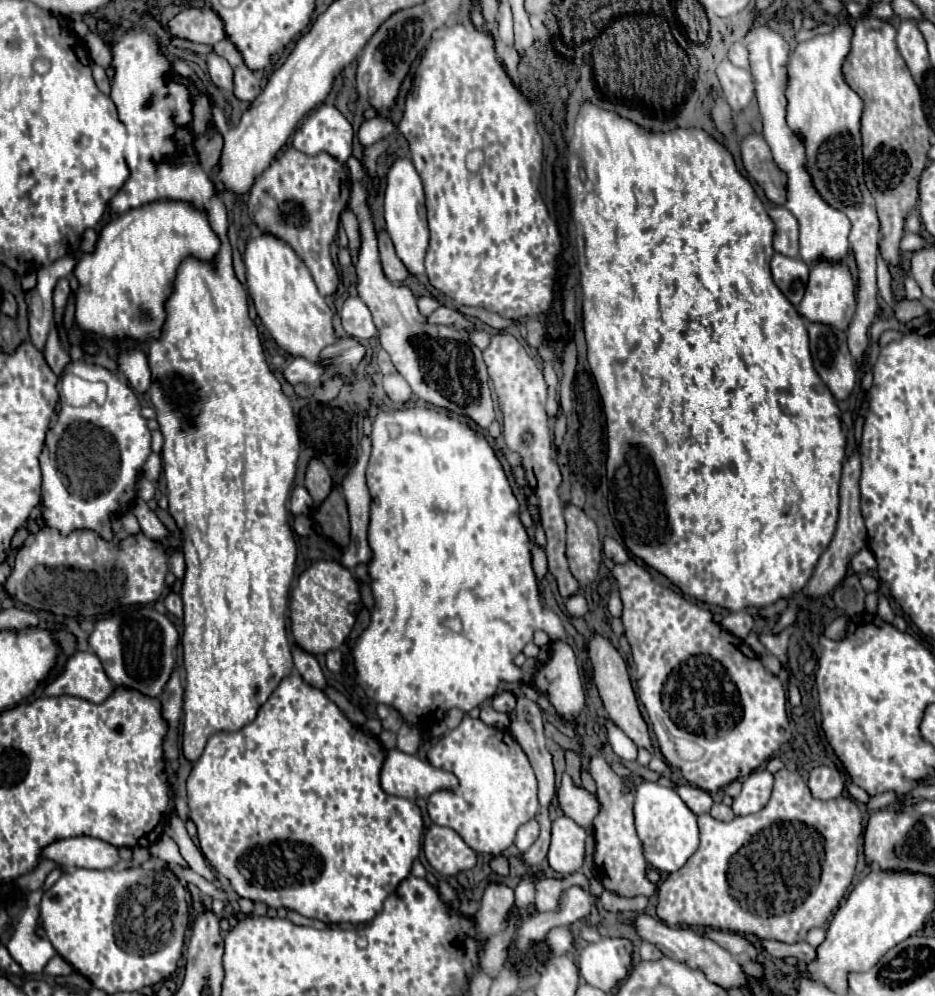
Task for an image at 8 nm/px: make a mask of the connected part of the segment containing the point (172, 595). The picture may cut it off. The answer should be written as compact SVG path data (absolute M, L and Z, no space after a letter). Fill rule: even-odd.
M171 590L171 592L165 596L165 608L167 608L173 616L183 618L183 602L181 602L181 596L179 596L177 592Z

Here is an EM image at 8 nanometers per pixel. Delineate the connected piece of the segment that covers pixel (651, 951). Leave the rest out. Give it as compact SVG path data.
M643 942L643 944L639 946L639 954L641 954L643 960L657 960L657 958L663 958L661 950L657 950L657 946L653 946L653 944L649 944L649 942Z

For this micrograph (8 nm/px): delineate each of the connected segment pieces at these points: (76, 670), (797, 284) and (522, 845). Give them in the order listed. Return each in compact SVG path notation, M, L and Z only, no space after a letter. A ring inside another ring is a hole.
M77 650L67 658L65 668L45 682L47 696L79 696L89 702L103 702L113 692L113 684L109 682L99 658L93 652Z
M775 254L771 258L771 274L779 290L785 294L785 298L793 304L799 306L807 278L809 278L809 266L801 262L801 258L789 258L783 254Z
M529 820L529 822L525 822L525 824L517 830L515 846L517 846L521 852L525 852L525 850L537 840L537 836L539 836L539 824L537 824L535 820Z

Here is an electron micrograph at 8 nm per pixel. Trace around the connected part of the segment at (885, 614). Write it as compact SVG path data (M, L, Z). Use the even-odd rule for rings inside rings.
M877 590L877 616L881 620L885 620L885 622L893 622L893 618L895 618L895 614L893 614L893 610L889 606L887 596L883 596L879 590Z

